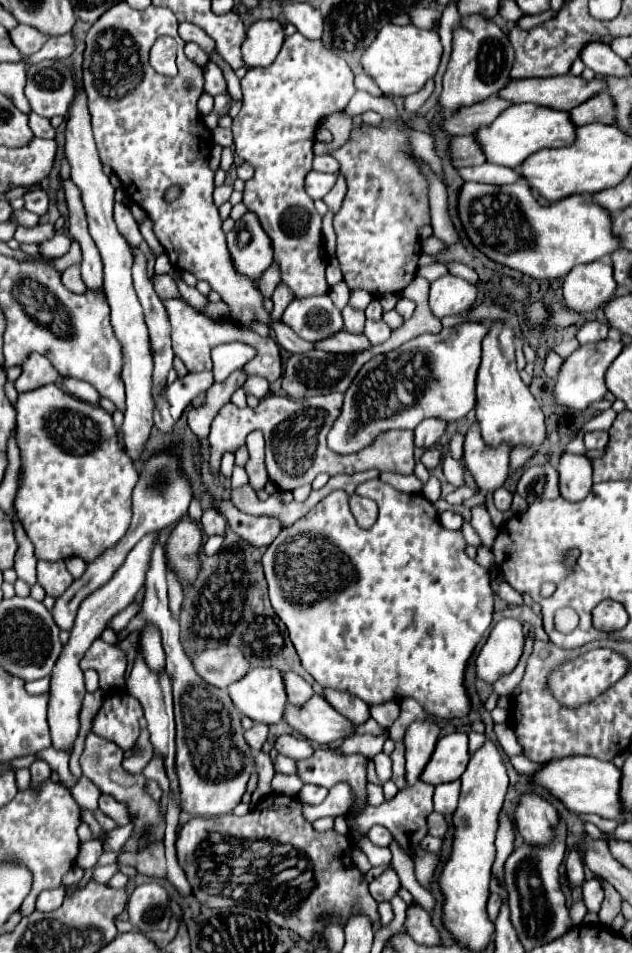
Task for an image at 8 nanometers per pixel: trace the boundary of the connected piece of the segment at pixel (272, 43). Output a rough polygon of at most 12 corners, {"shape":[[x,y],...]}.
{"shape":[[257,20],[241,44],[249,68],[265,68],[283,44],[277,20]]}

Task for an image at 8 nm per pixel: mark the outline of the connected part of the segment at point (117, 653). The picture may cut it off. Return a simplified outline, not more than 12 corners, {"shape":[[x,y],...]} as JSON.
{"shape":[[97,638],[81,670],[99,674],[103,692],[125,686],[125,654]]}

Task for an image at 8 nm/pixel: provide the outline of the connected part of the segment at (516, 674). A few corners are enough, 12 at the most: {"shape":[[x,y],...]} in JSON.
{"shape":[[529,646],[523,660],[511,674],[501,676],[493,684],[499,696],[511,696],[515,686],[523,678],[525,658]]}

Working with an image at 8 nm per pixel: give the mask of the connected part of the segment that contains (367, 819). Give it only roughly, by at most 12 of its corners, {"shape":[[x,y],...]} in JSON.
{"shape":[[421,780],[393,800],[367,806],[355,822],[381,824],[413,858],[431,888],[439,854],[421,848],[433,812],[433,784]]}

